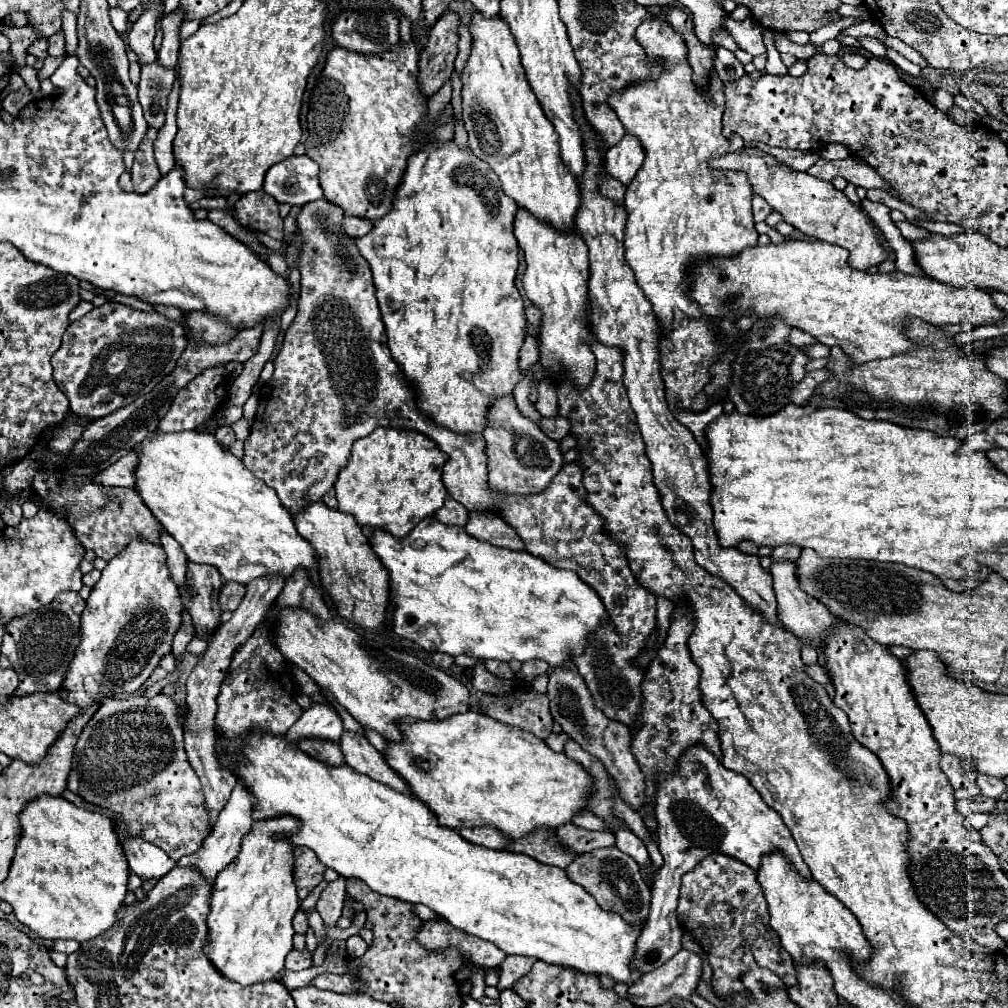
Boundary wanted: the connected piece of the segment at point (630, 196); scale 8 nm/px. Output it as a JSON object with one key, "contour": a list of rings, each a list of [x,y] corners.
{"contour":[[[662,18],[644,20],[634,38],[646,50],[650,62],[660,62],[662,74],[658,78],[646,78],[634,82],[614,94],[608,96],[608,106],[616,112],[618,120],[624,124],[626,132],[636,136],[644,148],[644,164],[638,174],[626,188],[624,206],[628,208],[628,224],[626,224],[626,260],[632,266],[638,286],[644,290],[646,298],[652,302],[656,316],[660,318],[664,328],[672,324],[672,310],[680,308],[688,316],[704,316],[694,300],[690,300],[690,276],[688,262],[696,258],[718,258],[718,256],[734,256],[748,246],[756,246],[758,232],[754,230],[752,220],[752,188],[742,172],[724,172],[710,170],[708,160],[724,156],[728,152],[742,150],[742,138],[726,138],[722,134],[722,114],[724,114],[724,94],[722,82],[716,76],[716,70],[708,76],[708,86],[698,88],[692,80],[692,68],[688,66],[688,50],[684,40],[674,34],[674,28]]]}

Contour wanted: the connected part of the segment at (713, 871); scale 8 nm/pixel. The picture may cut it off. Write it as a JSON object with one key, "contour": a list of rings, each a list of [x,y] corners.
{"contour":[[[710,854],[708,858],[704,858],[694,870],[682,876],[678,916],[684,928],[698,940],[704,952],[712,948],[712,988],[716,994],[726,996],[736,990],[740,992],[744,988],[740,982],[740,974],[744,972],[744,946],[752,948],[758,966],[782,976],[784,984],[796,984],[792,958],[786,950],[782,950],[778,934],[770,928],[766,900],[762,888],[758,886],[756,870],[752,870],[750,866],[724,854]]]}

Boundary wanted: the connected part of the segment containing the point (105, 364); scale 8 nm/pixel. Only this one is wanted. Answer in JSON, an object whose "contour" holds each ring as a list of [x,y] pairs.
{"contour":[[[106,302],[100,308],[94,308],[78,322],[72,322],[66,328],[60,348],[52,356],[54,382],[64,390],[70,410],[82,418],[104,418],[118,408],[128,406],[142,394],[148,394],[166,374],[174,370],[174,364],[186,350],[184,328],[170,322],[158,312],[142,312],[118,302]]]}

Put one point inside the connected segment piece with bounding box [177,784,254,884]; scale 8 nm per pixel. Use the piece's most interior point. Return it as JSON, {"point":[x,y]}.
{"point":[222,845]}

